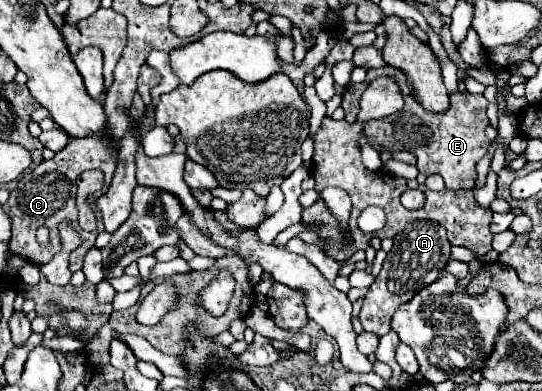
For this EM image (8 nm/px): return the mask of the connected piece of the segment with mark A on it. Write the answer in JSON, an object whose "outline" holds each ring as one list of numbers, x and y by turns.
{"outline":[[416,220,410,222,402,234,394,236,394,246,388,252,380,274,376,276,374,284,370,286,368,294,364,296,364,304,360,310,360,322,366,332,376,334,378,338,390,332,390,318,394,316,394,310,408,302,418,290,438,280,438,276,444,272,446,262,450,260,450,242,446,238,446,230,432,220]]}

